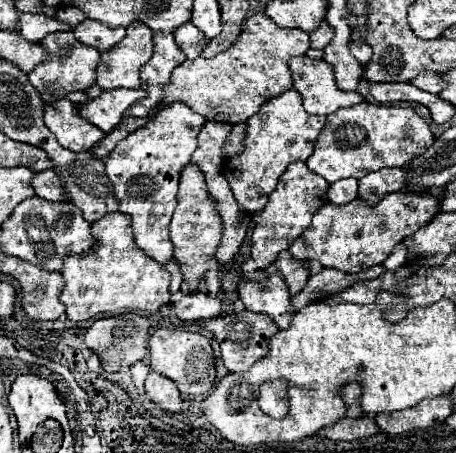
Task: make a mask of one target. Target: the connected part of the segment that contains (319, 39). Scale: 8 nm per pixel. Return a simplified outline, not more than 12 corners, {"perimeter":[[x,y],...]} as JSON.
{"perimeter":[[331,24],[319,26],[311,34],[311,48],[323,48],[331,42]]}

